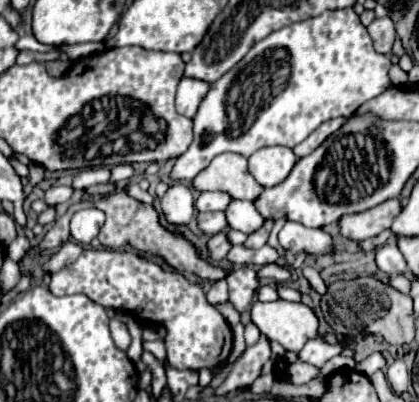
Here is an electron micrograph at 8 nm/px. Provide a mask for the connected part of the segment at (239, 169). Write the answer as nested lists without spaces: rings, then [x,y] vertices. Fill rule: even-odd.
[[[237,153],[217,155],[211,165],[195,177],[193,187],[199,191],[223,191],[233,199],[247,199],[251,203],[263,193],[263,187],[247,171],[247,159]]]

